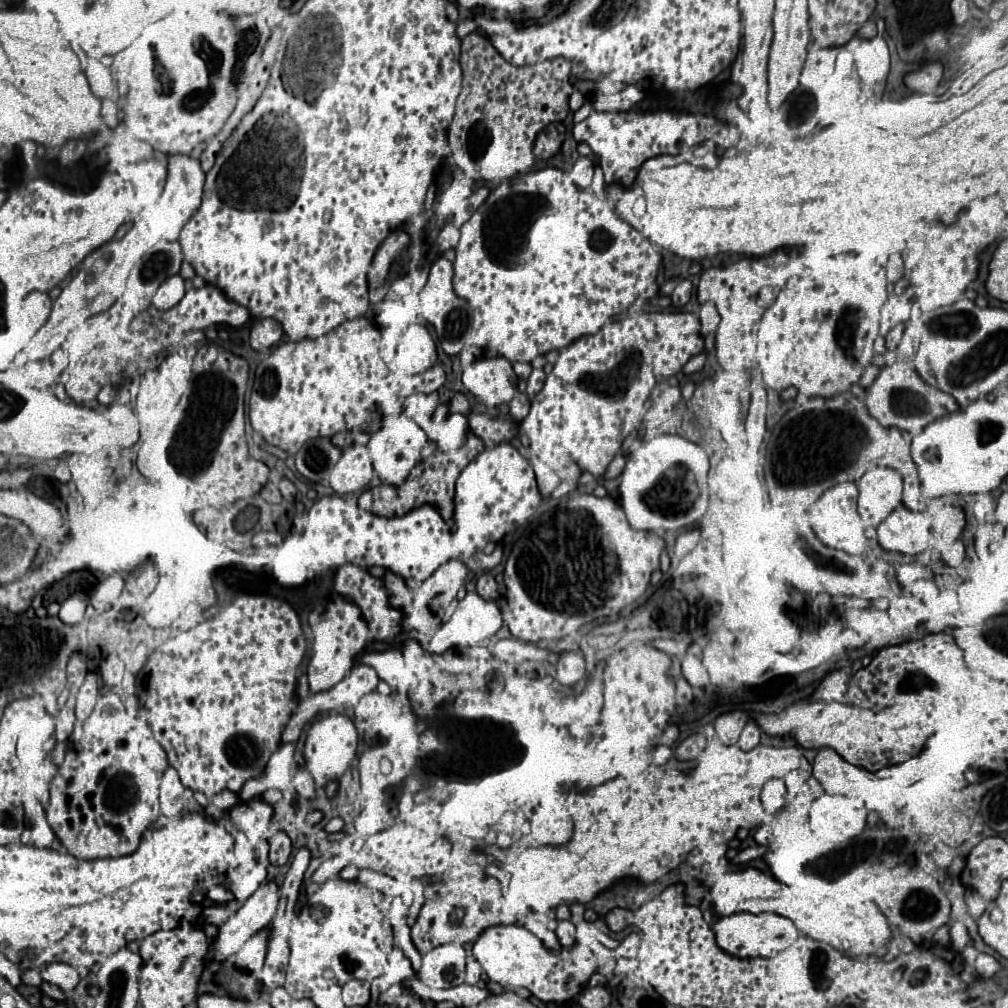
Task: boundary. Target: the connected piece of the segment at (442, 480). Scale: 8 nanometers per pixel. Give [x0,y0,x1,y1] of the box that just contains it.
[360,429,484,525]

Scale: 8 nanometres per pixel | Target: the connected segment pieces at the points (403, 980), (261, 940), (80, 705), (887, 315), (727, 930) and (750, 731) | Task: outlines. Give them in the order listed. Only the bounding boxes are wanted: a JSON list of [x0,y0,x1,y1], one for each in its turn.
[[378,953,424,994],[236,931,268,973],[70,673,100,741],[880,295,912,335],[712,913,798,959],[738,723,760,751]]

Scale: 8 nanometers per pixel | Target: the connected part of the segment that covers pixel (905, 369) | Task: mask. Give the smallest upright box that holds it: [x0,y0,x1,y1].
[866,361,958,435]

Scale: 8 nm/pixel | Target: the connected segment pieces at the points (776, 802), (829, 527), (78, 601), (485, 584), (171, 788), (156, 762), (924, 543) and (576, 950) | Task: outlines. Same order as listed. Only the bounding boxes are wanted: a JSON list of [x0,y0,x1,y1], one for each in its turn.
[[762,779,786,813],[810,483,866,555],[58,593,88,625],[476,571,496,599],[160,767,182,817],[144,739,168,773],[878,505,930,555],[472,925,598,1003]]

